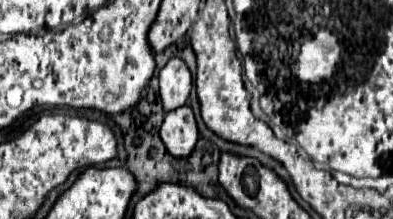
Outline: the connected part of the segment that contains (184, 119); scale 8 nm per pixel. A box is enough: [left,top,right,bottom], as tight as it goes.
[159,104,199,158]

